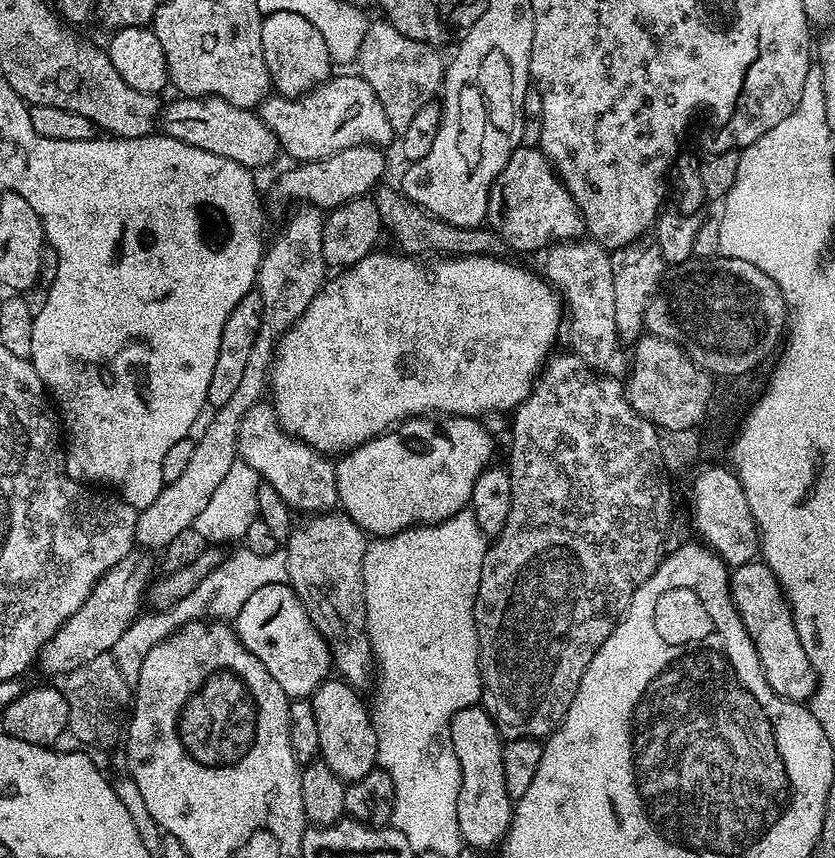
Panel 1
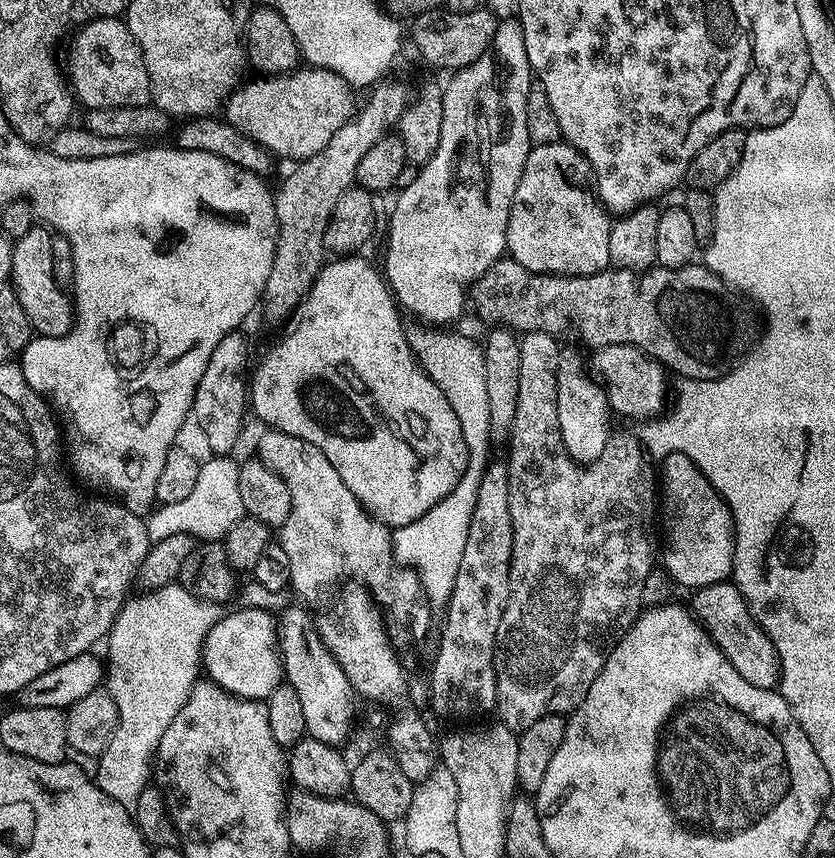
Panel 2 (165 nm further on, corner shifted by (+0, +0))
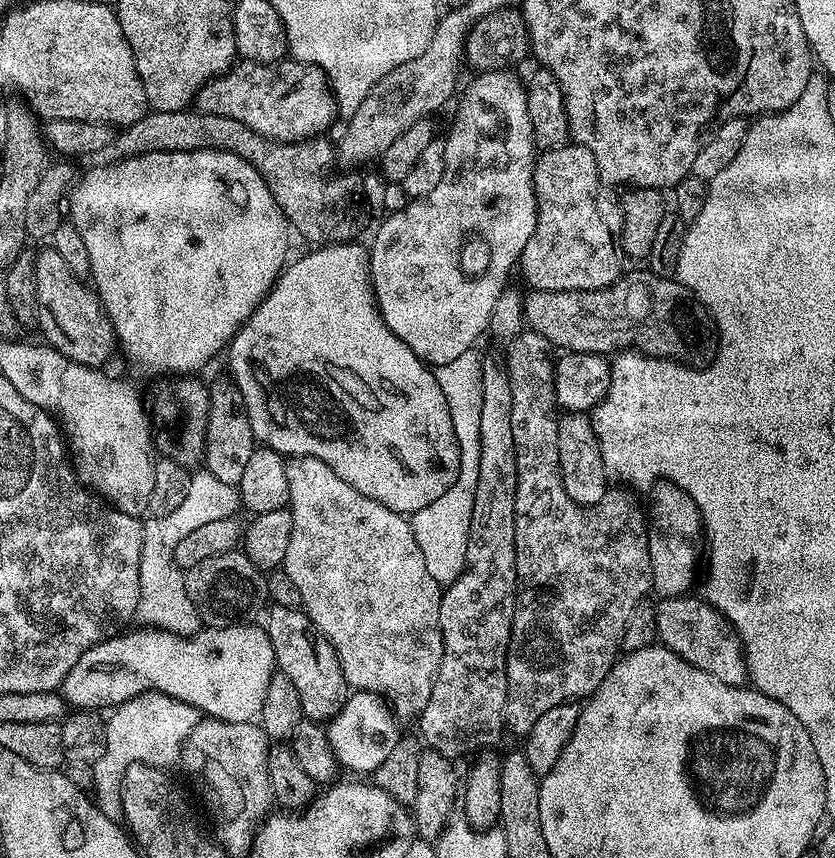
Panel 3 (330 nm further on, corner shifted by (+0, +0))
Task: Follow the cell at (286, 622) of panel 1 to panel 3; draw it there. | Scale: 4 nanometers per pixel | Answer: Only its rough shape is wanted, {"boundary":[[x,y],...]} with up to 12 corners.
{"boundary":[[253,622],[133,627],[86,650],[62,695],[111,710],[144,692],[259,717],[277,671]]}

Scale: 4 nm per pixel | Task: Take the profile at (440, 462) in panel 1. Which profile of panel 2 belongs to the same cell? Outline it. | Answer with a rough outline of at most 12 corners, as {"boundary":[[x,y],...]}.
{"boundary":[[325,263],[250,408],[395,530],[466,438],[381,269]]}

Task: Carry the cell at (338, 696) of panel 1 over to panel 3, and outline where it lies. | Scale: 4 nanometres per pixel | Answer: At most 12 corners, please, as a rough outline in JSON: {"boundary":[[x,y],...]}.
{"boundary":[[273,603],[276,667],[305,717],[327,722],[350,689],[334,646],[303,610]]}

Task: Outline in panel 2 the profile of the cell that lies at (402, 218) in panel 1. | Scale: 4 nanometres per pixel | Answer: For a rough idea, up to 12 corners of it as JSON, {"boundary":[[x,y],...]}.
{"boundary":[[494,261],[488,326],[641,348],[719,380],[758,340],[753,305],[693,262],[553,276]]}

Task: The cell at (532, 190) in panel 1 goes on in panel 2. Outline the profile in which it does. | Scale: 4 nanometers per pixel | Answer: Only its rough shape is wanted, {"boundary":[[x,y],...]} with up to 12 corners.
{"boundary":[[566,142],[528,152],[507,255],[553,276],[605,271],[606,215]]}

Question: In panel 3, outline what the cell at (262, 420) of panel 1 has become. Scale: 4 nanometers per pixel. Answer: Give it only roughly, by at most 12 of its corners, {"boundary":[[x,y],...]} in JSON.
{"boundary":[[291,457],[282,571],[349,689],[415,721],[442,585],[409,517]]}

